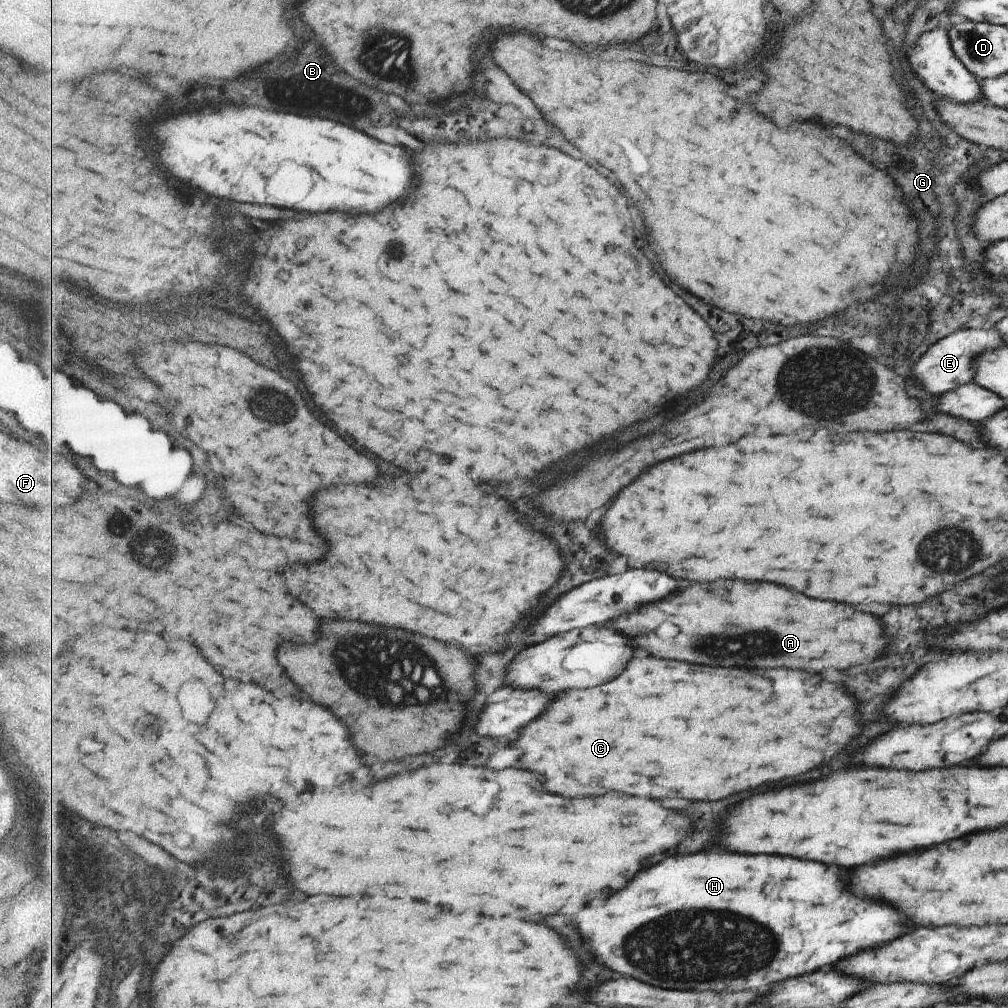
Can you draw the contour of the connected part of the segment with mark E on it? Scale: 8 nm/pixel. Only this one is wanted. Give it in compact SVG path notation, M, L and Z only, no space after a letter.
M957 329L947 336L939 339L915 361L913 364L913 376L919 382L919 386L929 394L941 394L957 388L958 386L971 383L974 370L972 362L976 356L995 347L1007 345L1000 334L992 329L972 330Z

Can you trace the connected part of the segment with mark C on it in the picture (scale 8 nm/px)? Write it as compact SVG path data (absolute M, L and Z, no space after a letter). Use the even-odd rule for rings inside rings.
M635 656L617 680L591 690L559 694L559 700L555 698L547 706L545 716L541 714L521 730L521 738L513 746L523 750L523 768L545 776L545 788L561 796L603 796L605 792L617 792L619 786L621 794L637 798L723 800L761 784L809 772L823 762L823 746L825 760L833 756L855 734L851 716L855 710L849 698L841 686L823 680L817 684L815 674L799 670L711 668ZM769 676L773 704L769 704Z

